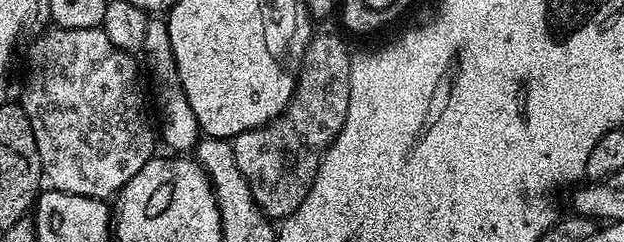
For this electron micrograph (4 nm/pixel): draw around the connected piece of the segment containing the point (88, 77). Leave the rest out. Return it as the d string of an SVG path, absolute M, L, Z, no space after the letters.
M51 28L32 46L32 51L28 54L28 79L24 82L24 98L22 105L26 116L30 116L30 128L34 128L34 140L38 144L38 156L40 157L40 169L47 185L53 190L64 190L68 194L78 196L90 196L91 198L111 199L119 195L121 188L157 153L158 134L154 129L154 122L148 119L148 106L144 103L144 94L140 91L140 78L136 75L136 62L131 53L126 50L119 50L106 36L103 28L87 30L78 28L77 30L61 30Z

